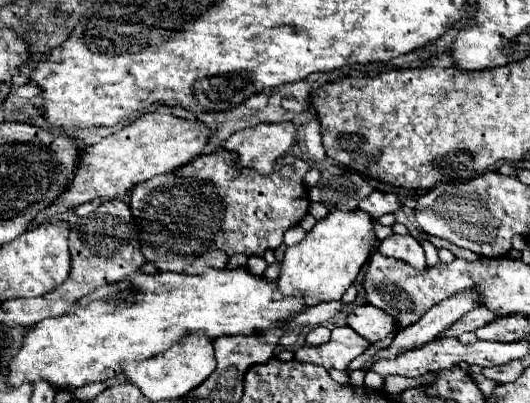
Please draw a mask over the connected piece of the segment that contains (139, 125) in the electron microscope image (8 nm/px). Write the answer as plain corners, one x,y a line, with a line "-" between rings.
160,106
164,110
158,110
158,112
146,112
142,116
138,116
132,124
124,126
122,130
118,130
116,134
110,134
106,138
102,138
100,142
96,144
90,144
90,146
84,146
82,152
80,152
80,162
76,166
76,174
72,178
72,182
68,184
68,190
64,190
64,194
58,198
66,208
74,208
78,204
84,204
84,202
90,202
94,198
116,198
120,194
126,194
130,192
136,184
144,182
144,180
150,180
152,176
158,176
158,174
168,174
168,172
174,172
178,166
184,166
186,162
194,160
202,148
206,146
206,138
208,138
208,128
200,122
190,122
190,120
182,120
182,118
176,118
172,116
166,108
166,106

